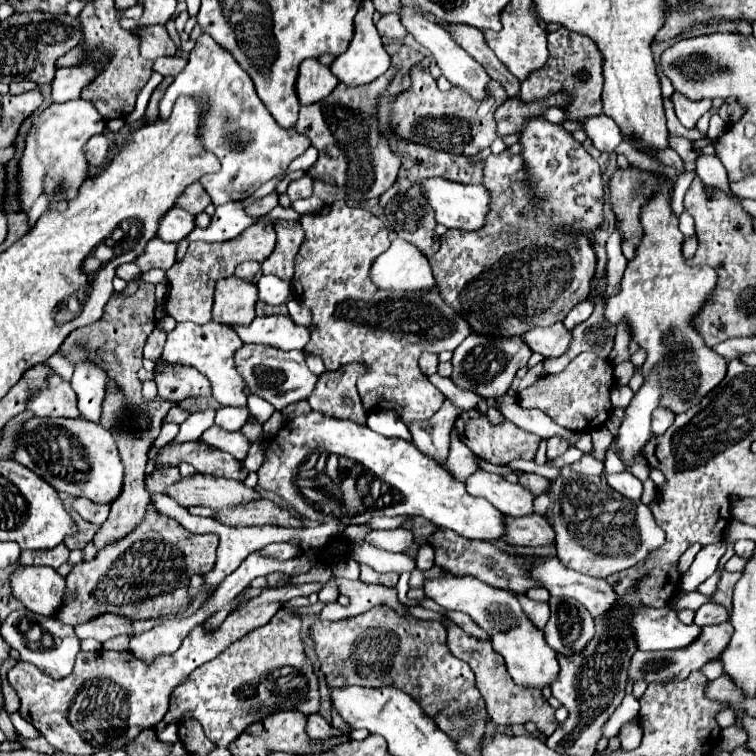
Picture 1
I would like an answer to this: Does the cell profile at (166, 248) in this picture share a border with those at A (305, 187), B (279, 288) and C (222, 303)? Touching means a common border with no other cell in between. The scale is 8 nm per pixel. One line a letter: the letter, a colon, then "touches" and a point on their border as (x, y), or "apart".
A: apart
B: apart
C: apart

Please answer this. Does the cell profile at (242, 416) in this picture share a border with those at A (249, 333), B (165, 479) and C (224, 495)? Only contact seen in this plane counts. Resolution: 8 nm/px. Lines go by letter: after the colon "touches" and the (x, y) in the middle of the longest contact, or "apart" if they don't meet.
A: apart
B: apart
C: apart

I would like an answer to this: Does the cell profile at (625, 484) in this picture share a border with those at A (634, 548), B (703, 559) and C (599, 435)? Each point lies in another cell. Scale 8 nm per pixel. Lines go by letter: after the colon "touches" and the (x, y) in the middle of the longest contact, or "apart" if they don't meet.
A: touches (620, 492)
B: apart
C: apart

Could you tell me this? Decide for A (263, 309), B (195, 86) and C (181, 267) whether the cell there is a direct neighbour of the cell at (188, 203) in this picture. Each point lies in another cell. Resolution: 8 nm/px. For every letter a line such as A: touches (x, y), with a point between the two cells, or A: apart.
A: apart
B: touches (206, 192)
C: apart

